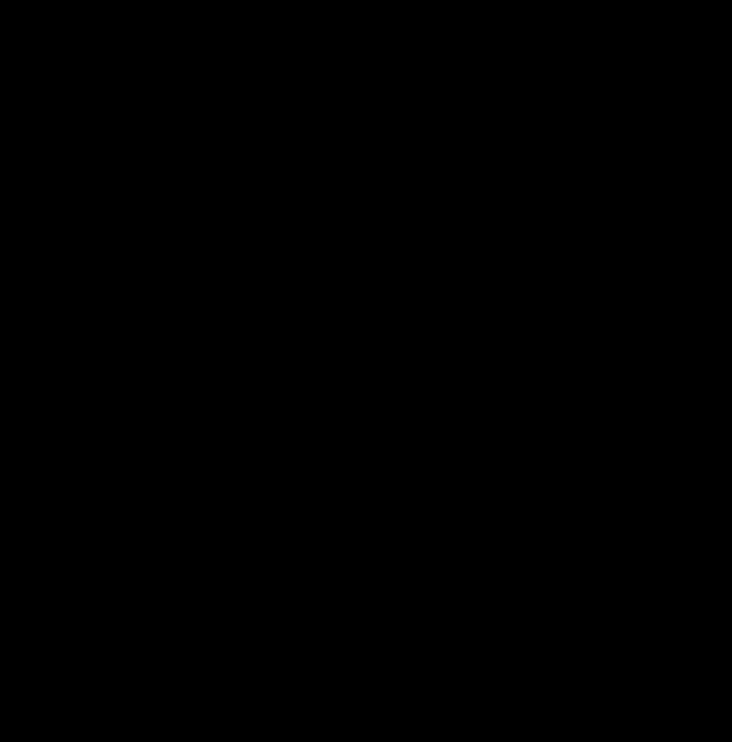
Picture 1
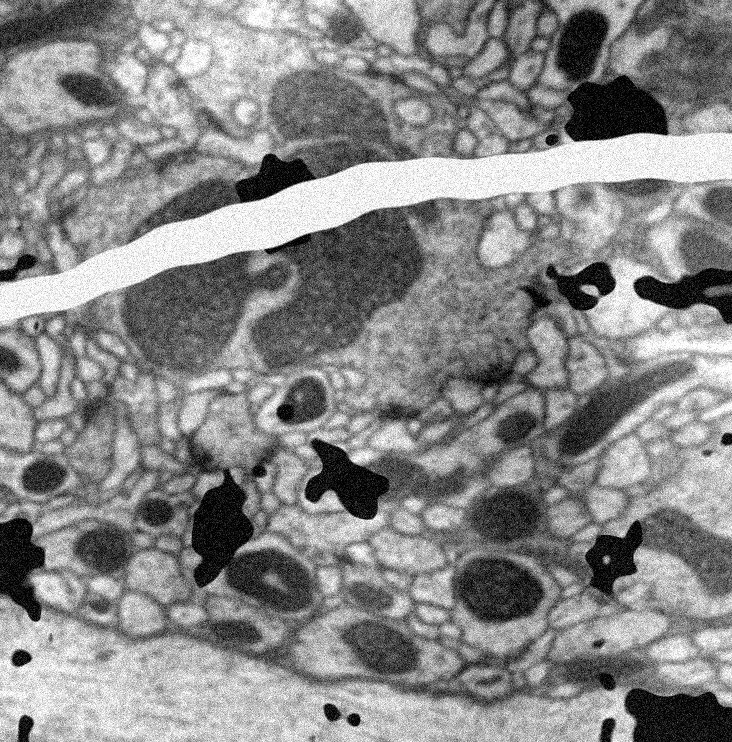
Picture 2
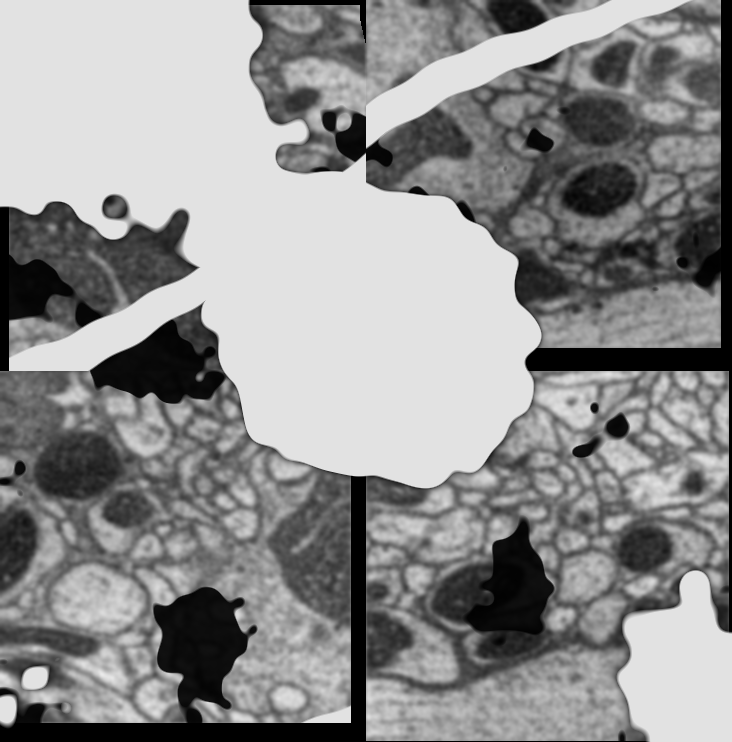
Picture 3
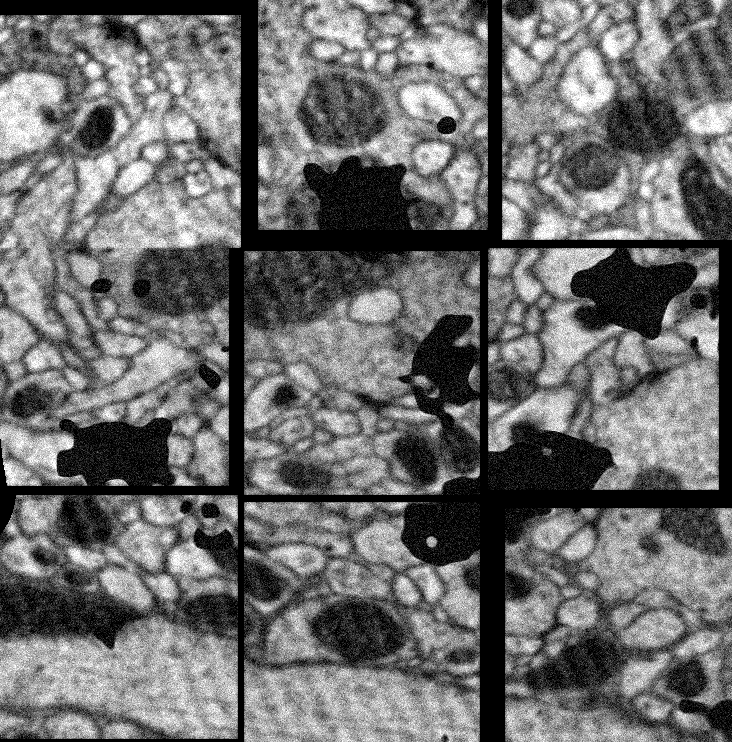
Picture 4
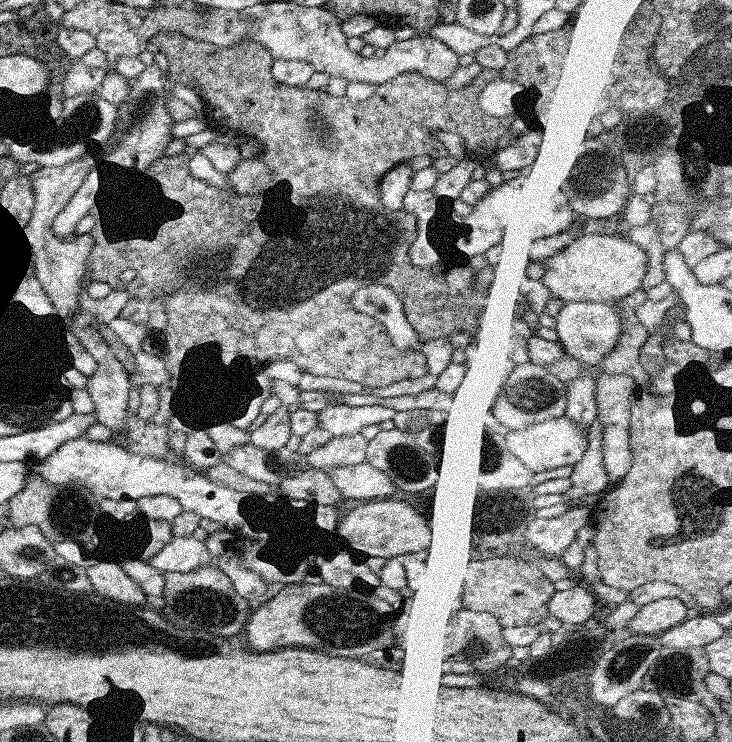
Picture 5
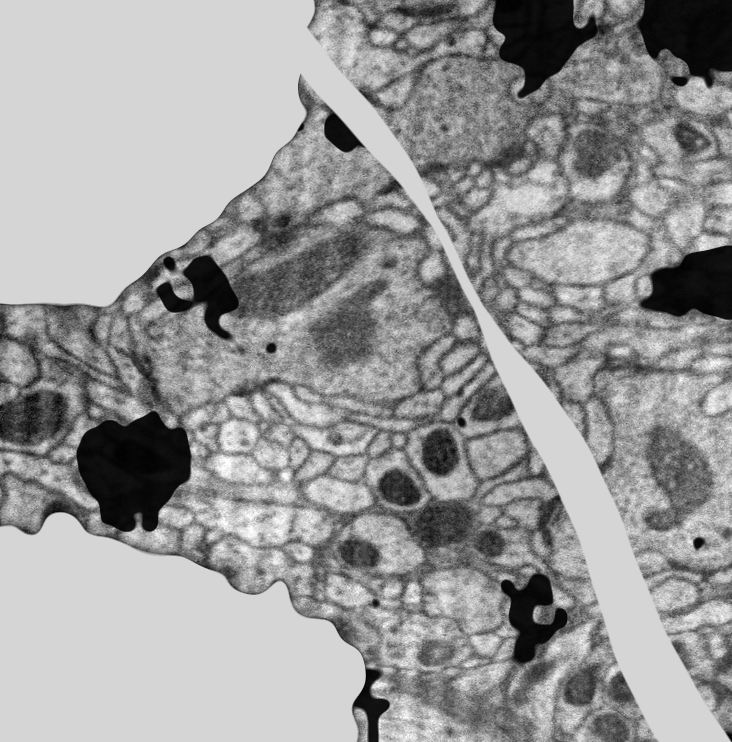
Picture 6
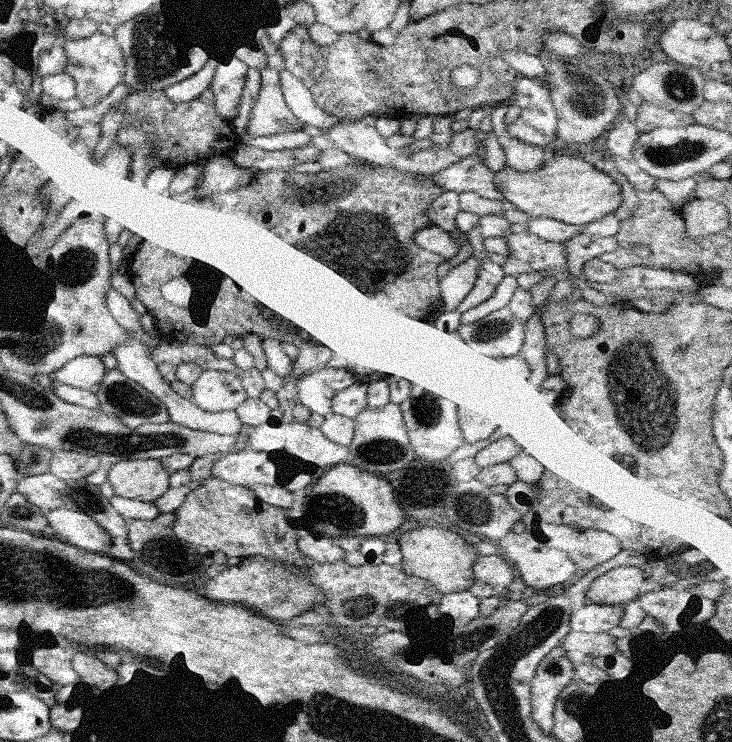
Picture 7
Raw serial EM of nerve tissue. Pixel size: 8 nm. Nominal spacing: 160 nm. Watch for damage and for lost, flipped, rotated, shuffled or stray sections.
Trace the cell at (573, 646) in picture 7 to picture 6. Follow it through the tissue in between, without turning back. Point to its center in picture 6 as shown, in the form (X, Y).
(686, 655)

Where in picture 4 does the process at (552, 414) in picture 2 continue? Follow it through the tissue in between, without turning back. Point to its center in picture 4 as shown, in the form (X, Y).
(528, 352)

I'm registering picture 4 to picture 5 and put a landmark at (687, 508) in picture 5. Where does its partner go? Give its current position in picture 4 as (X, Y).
(679, 514)

